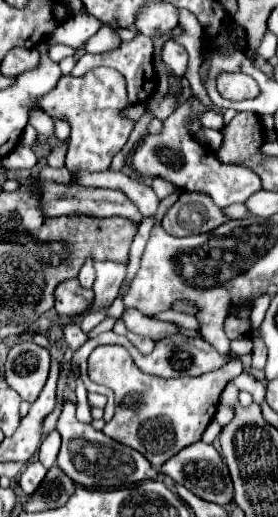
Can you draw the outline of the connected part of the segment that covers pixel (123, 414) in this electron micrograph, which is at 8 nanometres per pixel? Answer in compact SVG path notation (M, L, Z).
M101 345L89 357L91 381L113 389L117 403L115 415L103 427L103 433L143 453L143 457L147 457L147 461L155 469L159 469L163 461L173 457L179 449L201 439L203 431L207 429L217 411L221 391L241 371L241 361L233 357L223 369L205 373L203 377L161 379L149 377L139 371L127 349L123 349L121 345Z

